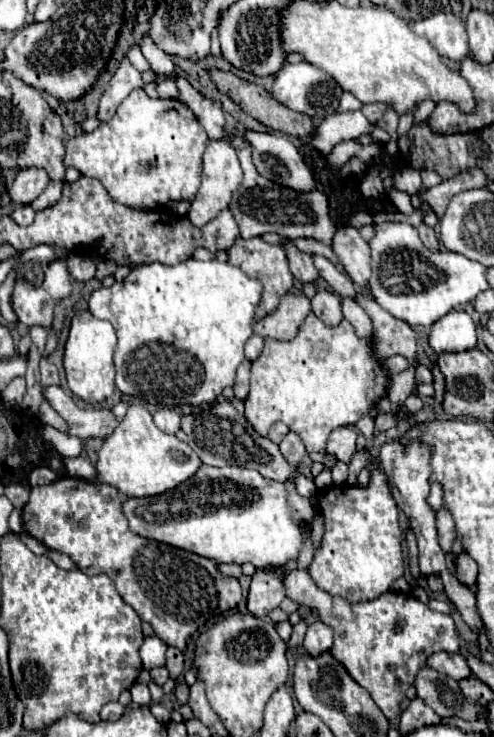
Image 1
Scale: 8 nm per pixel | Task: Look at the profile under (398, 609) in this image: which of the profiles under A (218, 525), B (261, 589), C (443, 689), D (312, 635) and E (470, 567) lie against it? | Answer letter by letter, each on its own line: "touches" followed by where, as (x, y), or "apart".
A: touches (271, 565)
B: touches (278, 577)
C: touches (417, 673)
D: touches (330, 629)
E: apart

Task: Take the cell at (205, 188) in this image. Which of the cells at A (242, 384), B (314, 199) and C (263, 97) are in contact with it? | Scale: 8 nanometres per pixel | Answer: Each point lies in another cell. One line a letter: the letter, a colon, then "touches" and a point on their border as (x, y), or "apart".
A: apart
B: touches (240, 165)
C: apart

